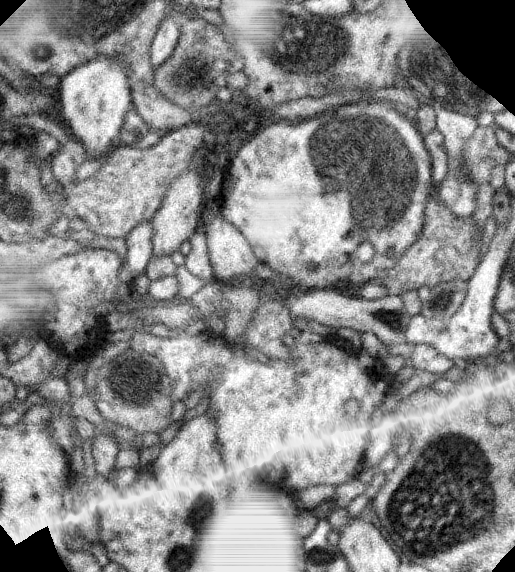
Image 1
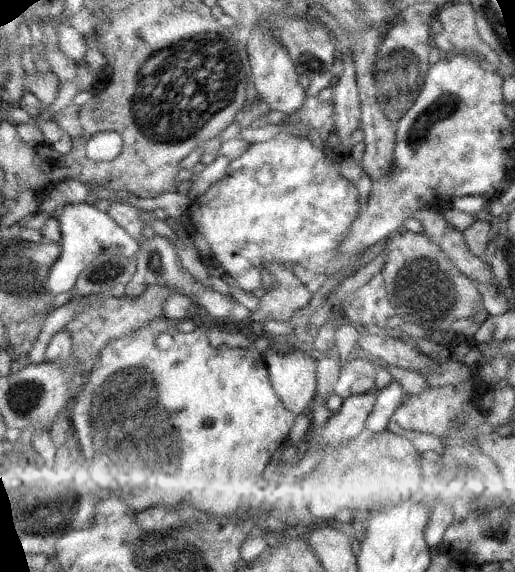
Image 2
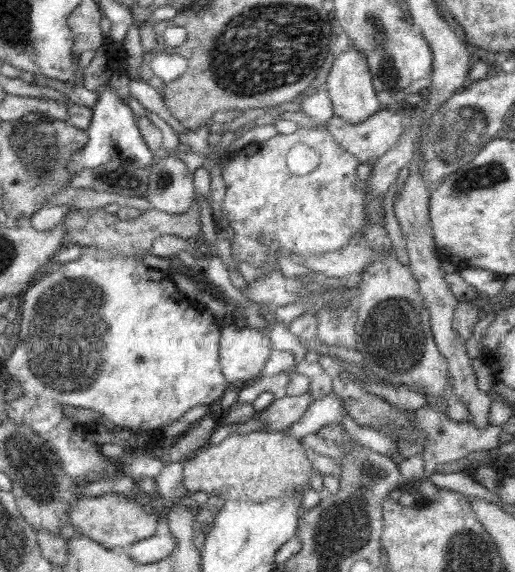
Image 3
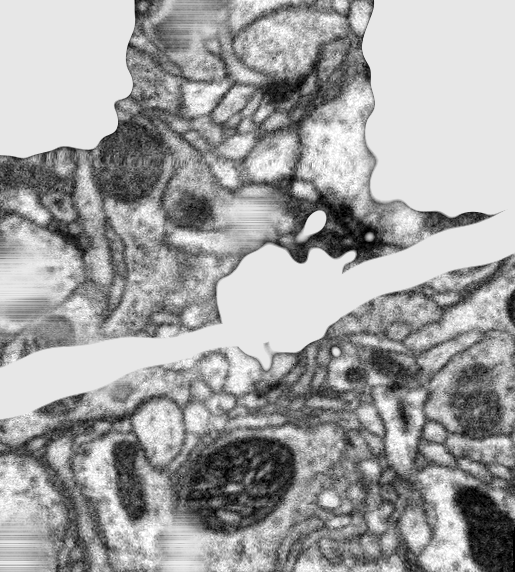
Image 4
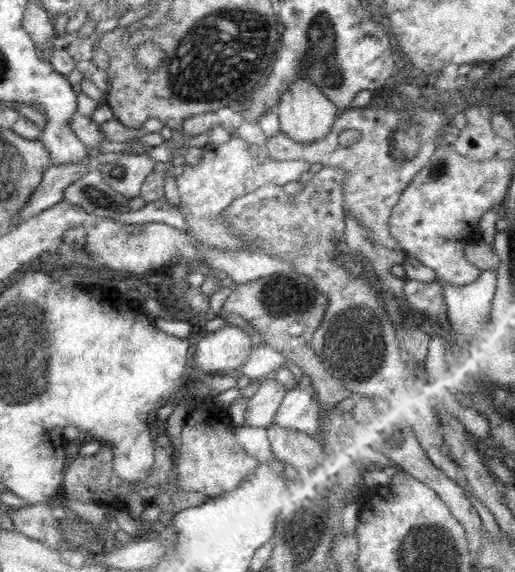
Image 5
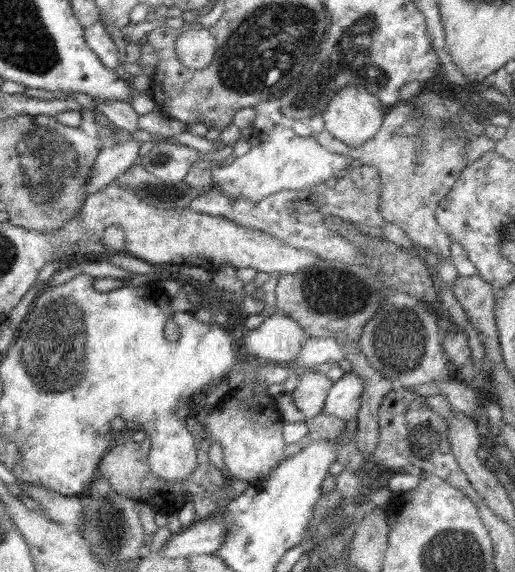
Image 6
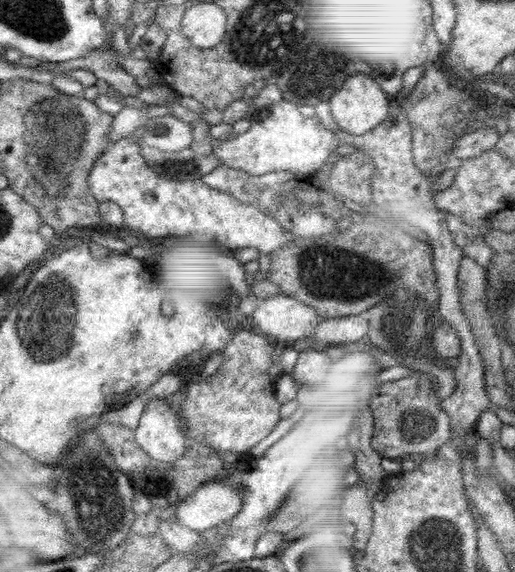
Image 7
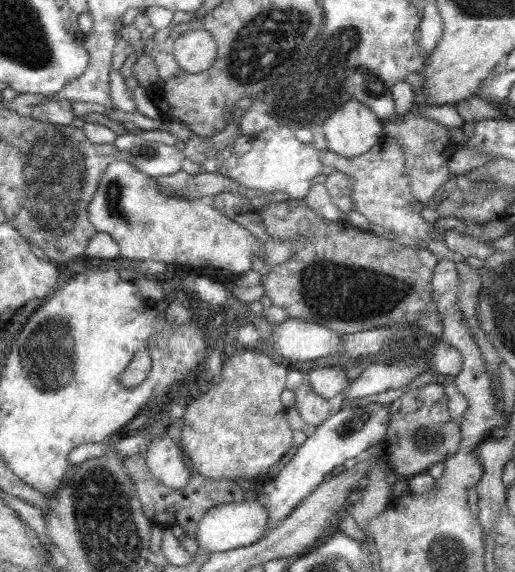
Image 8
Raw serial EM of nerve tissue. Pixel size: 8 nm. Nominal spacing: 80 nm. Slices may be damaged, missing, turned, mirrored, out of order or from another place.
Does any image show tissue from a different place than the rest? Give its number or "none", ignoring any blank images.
none

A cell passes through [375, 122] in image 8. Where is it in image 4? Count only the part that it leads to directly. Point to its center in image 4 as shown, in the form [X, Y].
[161, 425]

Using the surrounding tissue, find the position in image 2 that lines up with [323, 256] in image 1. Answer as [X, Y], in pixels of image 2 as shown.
[204, 352]

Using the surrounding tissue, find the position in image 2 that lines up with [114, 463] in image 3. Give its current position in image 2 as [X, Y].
[246, 527]

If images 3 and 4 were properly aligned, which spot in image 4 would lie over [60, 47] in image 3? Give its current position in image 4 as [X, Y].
[445, 505]

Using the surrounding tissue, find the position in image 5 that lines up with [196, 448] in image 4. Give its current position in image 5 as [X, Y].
[266, 88]

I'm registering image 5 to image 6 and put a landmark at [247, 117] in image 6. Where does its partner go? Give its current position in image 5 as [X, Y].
[200, 125]

